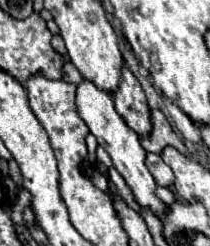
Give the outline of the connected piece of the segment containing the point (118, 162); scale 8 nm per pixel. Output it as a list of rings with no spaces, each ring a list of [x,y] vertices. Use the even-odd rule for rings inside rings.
[[[83,81],[77,85],[77,113],[79,117],[87,123],[89,131],[97,137],[97,143],[109,153],[113,167],[119,171],[119,175],[125,179],[127,187],[133,193],[133,201],[141,207],[141,209],[149,209],[151,213],[155,213],[159,219],[163,219],[169,211],[169,207],[155,195],[157,183],[153,179],[153,175],[149,173],[147,165],[145,165],[145,149],[141,147],[139,137],[135,135],[135,131],[131,131],[131,127],[127,127],[127,123],[123,123],[123,119],[117,115],[115,107],[113,107],[113,99],[111,95],[107,95],[105,91],[99,91],[91,81]]]

